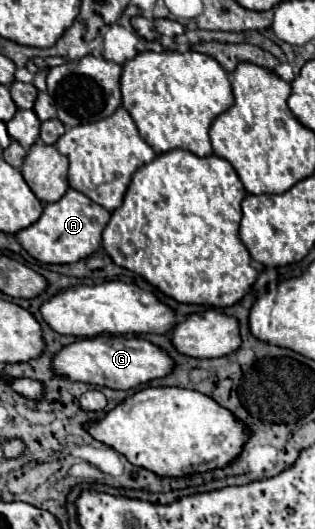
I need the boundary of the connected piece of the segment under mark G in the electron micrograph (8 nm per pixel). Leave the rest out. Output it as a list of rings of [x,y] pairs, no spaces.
[[[100,335],[92,339],[80,339],[64,347],[54,357],[54,371],[58,375],[70,377],[72,381],[84,381],[110,389],[134,389],[154,379],[162,379],[172,373],[174,359],[162,351],[158,345],[140,339],[140,337],[122,337],[122,335]]]

